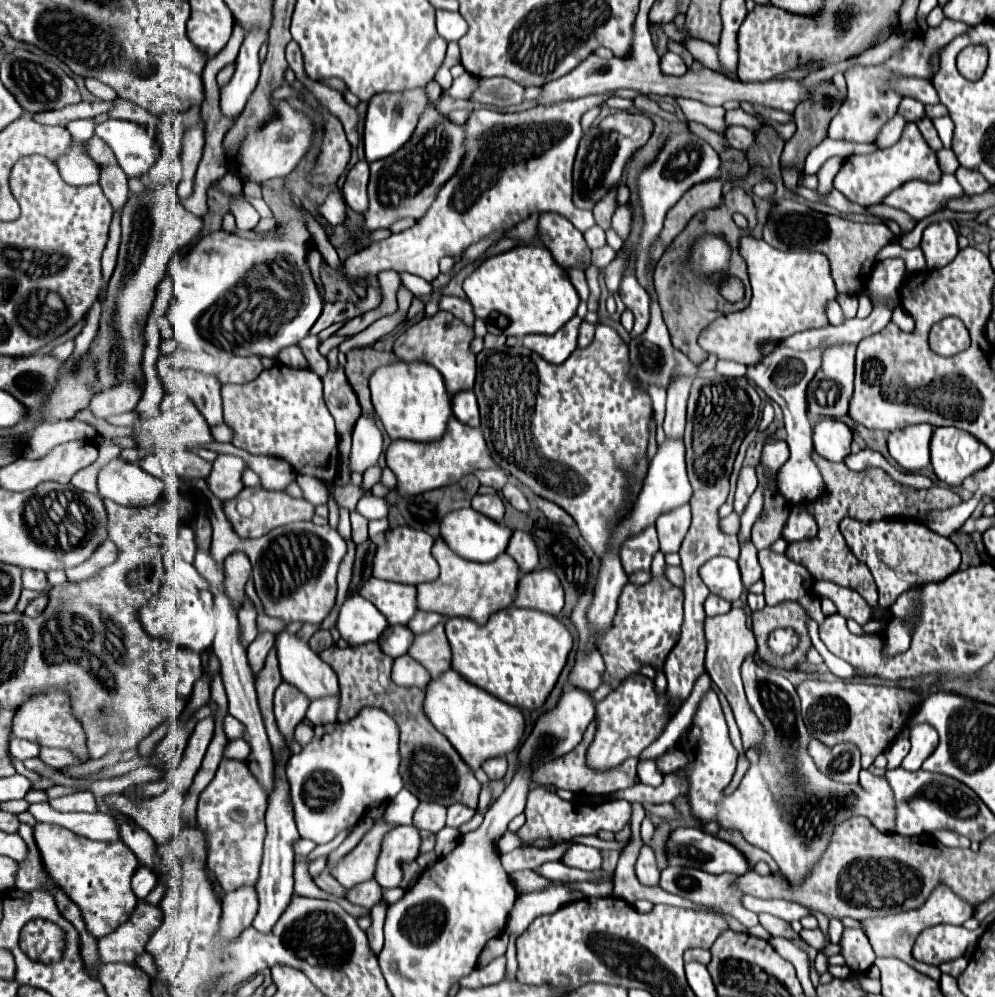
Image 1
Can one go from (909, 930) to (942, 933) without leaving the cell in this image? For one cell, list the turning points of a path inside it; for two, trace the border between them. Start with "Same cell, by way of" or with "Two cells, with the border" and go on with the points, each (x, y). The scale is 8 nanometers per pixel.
Two cells, with the border (939, 967), (919, 962), (913, 958), (912, 947), (915, 940), (925, 928), (930, 928), (937, 924), (964, 925)

